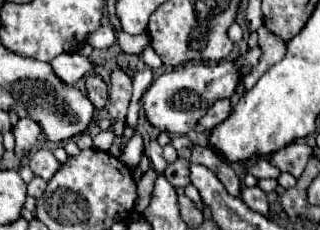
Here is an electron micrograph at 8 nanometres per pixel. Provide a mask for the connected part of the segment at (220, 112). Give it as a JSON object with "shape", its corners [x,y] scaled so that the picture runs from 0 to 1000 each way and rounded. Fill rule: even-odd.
{"shape":[[[684,430],[684,439],[647,483],[647,500],[628,517],[622,543],[628,543],[641,570],[659,570],[672,543],[697,535],[697,526],[722,500],[722,483],[728,483],[722,430]]]}

